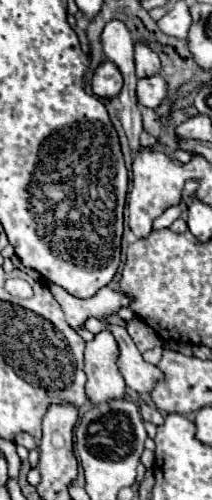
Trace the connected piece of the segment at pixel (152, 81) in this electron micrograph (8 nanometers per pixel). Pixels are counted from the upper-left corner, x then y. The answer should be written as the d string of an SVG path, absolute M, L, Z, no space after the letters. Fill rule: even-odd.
M161 75L137 79L137 101L143 107L153 105L153 109L167 97L167 83Z

